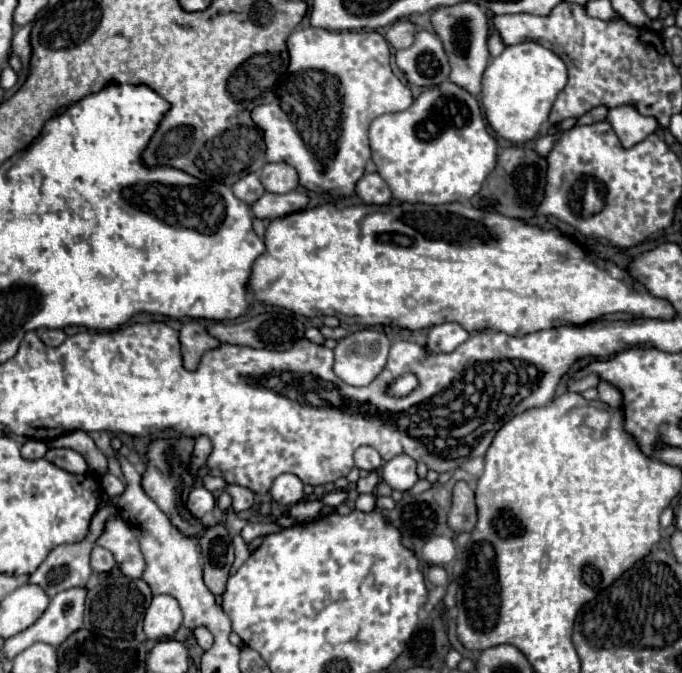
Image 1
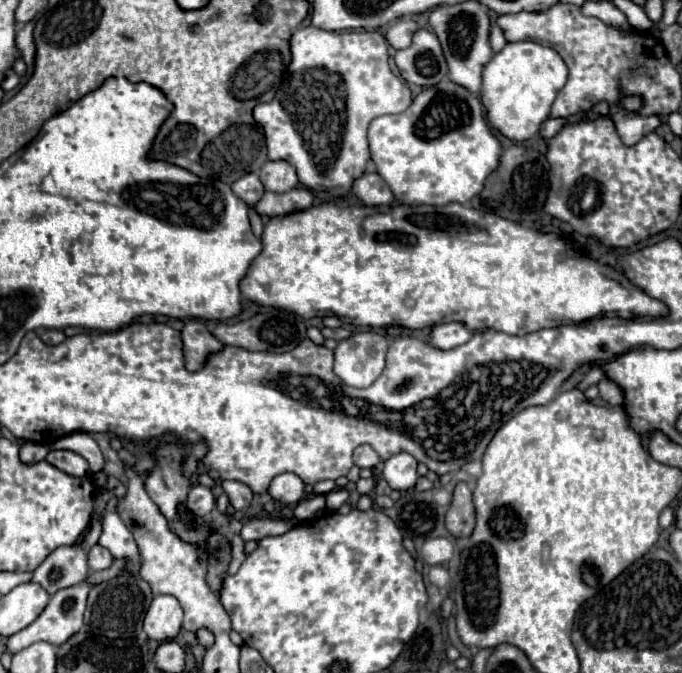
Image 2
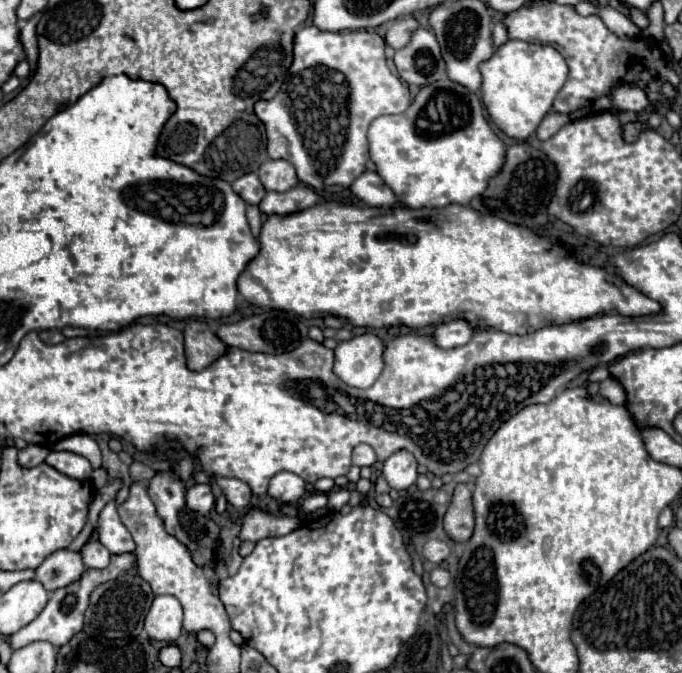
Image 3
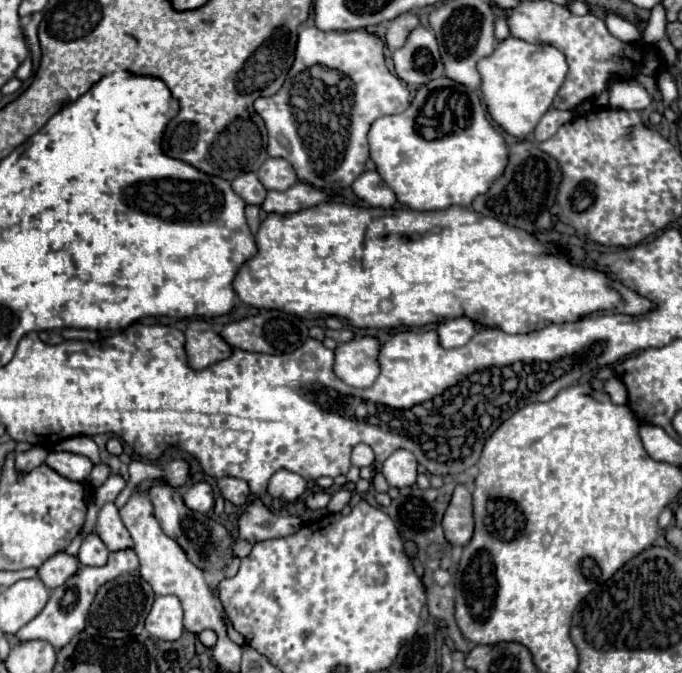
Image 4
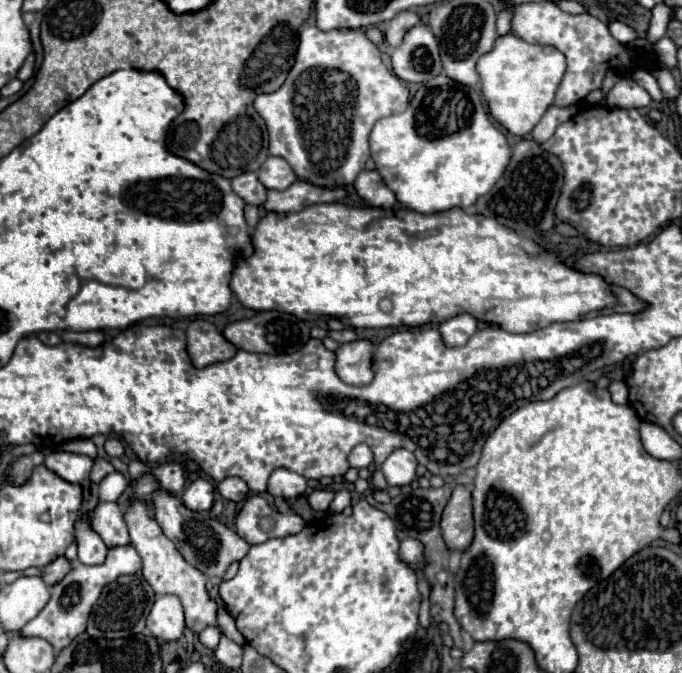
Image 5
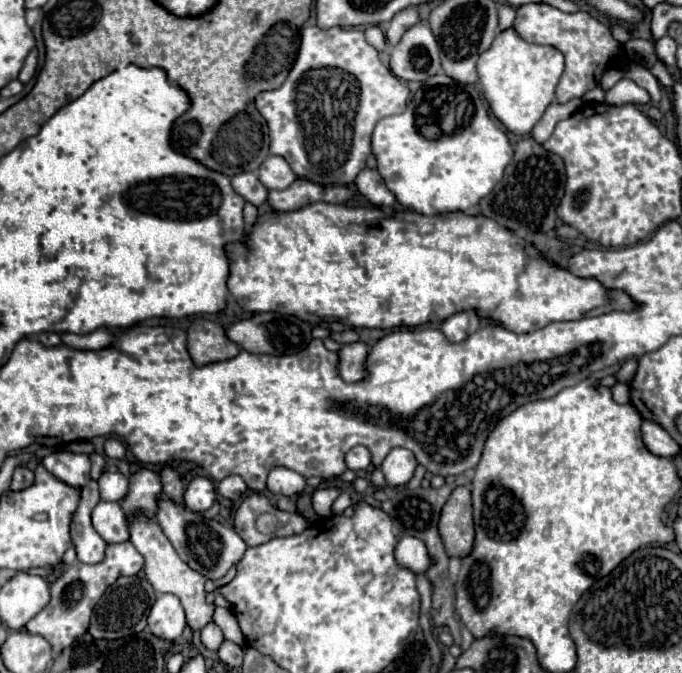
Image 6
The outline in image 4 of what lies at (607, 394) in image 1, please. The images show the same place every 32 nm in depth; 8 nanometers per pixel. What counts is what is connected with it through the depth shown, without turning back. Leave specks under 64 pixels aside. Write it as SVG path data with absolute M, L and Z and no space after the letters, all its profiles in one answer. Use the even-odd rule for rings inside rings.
M618 378L608 380L608 382L606 382L606 386L604 386L604 392L608 392L608 394L610 394L610 398L612 398L612 402L614 402L614 404L626 404L626 402L628 402L626 386L624 386L624 384L622 384L622 380L618 380Z

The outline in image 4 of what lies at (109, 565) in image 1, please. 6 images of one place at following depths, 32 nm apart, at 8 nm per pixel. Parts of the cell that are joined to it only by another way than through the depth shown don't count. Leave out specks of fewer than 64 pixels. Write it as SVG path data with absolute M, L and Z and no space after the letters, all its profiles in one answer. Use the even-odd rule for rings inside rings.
M90 532L82 538L80 550L78 550L78 560L84 566L104 566L108 560L108 548L94 532Z

